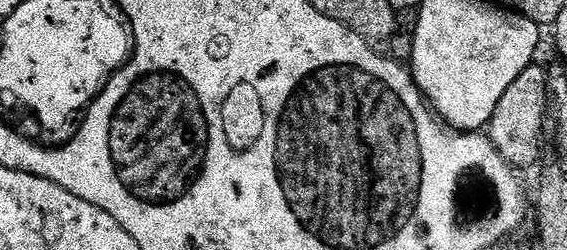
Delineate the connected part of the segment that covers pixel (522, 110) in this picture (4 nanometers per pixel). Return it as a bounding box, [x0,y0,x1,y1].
[488,63,547,171]

